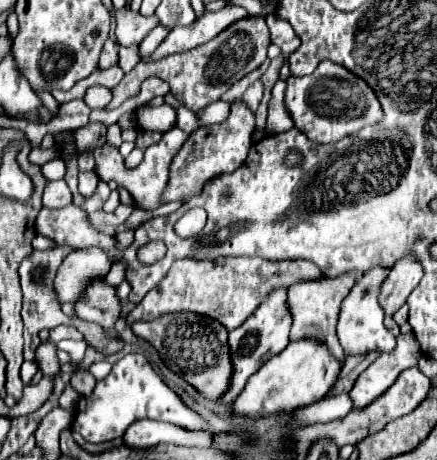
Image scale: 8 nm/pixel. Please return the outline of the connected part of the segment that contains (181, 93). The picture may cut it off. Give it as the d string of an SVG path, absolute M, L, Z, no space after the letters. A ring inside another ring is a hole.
M246 17L236 23L232 23L228 29L218 33L210 43L204 43L192 51L170 55L162 61L152 63L138 63L130 73L124 75L124 79L112 89L114 99L106 109L116 109L122 101L136 95L140 89L140 83L148 75L156 75L170 83L172 95L182 101L188 109L200 111L208 103L214 103L220 99L220 95L238 79L248 75L250 71L258 69L266 59L266 49L270 45L270 31L266 27L264 17Z

